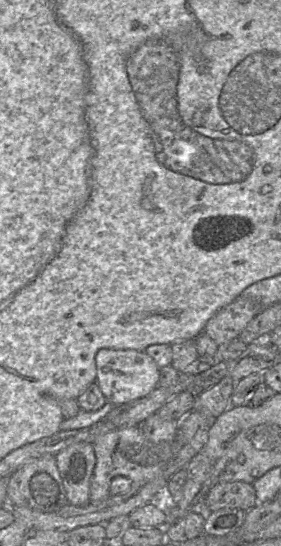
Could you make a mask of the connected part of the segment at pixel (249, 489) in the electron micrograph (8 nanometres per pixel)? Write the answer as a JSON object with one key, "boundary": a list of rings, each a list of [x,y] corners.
{"boundary":[[[244,481],[214,483],[207,492],[204,502],[209,512],[223,508],[247,512],[258,504],[253,485]]]}

